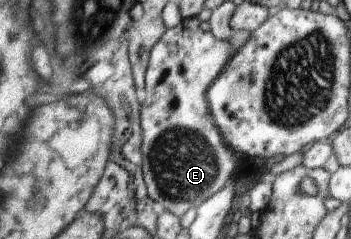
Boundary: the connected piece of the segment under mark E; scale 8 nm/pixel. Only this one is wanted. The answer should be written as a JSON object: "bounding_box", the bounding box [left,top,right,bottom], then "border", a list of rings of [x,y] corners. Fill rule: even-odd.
{"bounding_box":[143,17,241,217],"border":[[[198,17],[169,29],[152,50],[143,105],[144,175],[153,199],[178,217],[223,190],[241,162],[241,154],[227,144],[210,101],[210,88],[235,54],[229,39],[219,40],[209,21]]]}

